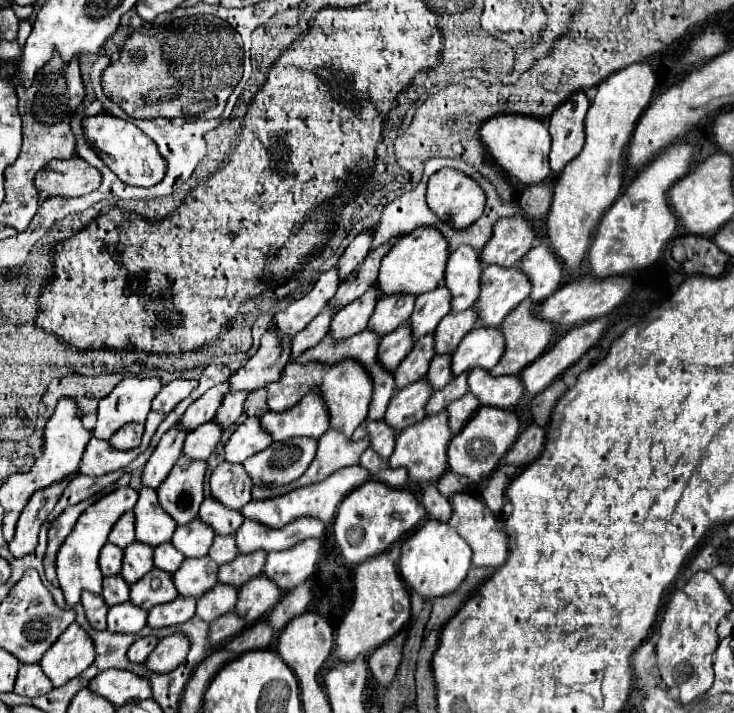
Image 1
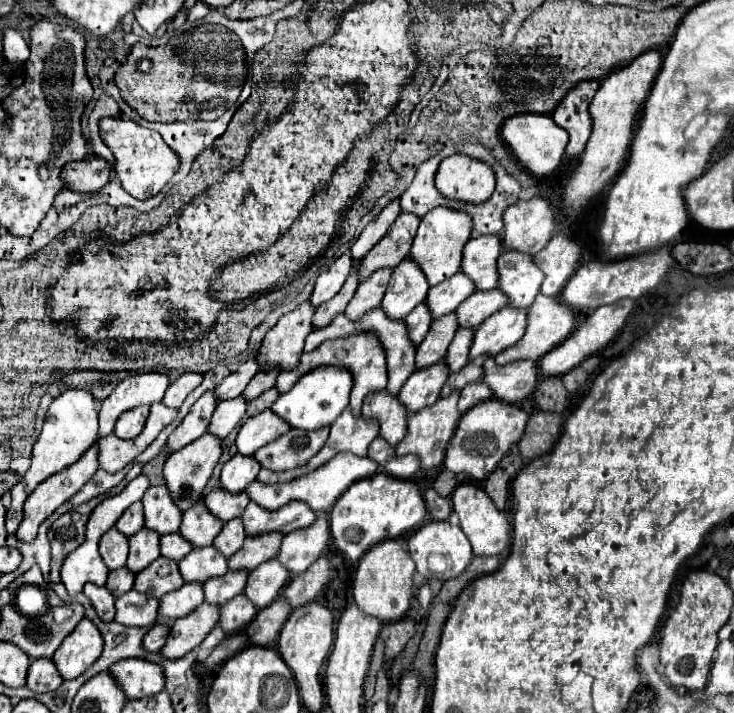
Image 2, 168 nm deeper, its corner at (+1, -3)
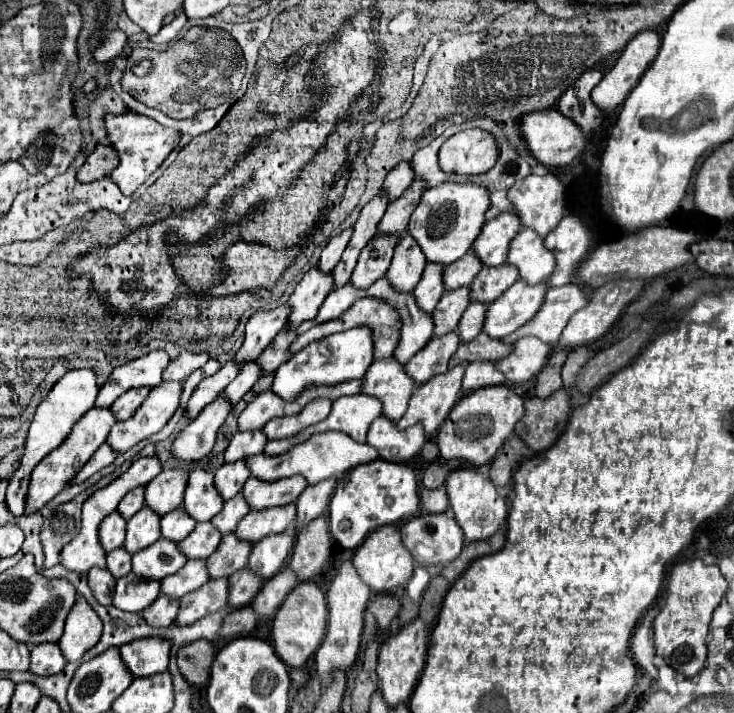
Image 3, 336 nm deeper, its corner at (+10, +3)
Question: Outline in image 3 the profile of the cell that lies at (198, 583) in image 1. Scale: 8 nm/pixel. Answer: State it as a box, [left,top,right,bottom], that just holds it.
[178,522,222,558]

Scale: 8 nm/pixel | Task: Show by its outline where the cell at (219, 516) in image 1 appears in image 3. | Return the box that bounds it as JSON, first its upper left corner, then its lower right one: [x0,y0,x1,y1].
[216,458,250,500]

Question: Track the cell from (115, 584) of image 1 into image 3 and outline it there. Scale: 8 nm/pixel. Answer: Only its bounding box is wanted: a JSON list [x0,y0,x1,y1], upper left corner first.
[108,546,132,578]

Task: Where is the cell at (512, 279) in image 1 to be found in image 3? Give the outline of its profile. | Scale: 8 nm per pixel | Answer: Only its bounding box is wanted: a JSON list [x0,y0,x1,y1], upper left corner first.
[508,228,556,284]

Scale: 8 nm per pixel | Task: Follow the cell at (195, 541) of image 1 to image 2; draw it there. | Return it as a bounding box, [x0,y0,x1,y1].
[179,502,223,548]

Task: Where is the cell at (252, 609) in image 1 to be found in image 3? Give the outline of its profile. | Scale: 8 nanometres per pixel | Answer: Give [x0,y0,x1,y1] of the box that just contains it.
[248,532,296,578]

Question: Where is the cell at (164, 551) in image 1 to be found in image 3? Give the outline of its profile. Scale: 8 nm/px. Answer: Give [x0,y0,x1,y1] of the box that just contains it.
[162,506,196,542]

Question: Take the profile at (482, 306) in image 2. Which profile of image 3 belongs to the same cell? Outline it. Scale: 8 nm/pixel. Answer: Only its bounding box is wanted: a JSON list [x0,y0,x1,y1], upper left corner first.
[470,264,520,302]

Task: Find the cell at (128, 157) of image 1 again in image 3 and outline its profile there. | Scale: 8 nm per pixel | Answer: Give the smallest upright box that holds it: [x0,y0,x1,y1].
[106,112,180,196]

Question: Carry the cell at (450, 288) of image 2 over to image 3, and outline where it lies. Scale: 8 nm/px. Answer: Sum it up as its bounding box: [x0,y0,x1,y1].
[444,250,484,290]

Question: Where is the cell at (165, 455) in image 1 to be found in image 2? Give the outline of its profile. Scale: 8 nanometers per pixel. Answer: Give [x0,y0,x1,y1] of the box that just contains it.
[167,390,217,456]

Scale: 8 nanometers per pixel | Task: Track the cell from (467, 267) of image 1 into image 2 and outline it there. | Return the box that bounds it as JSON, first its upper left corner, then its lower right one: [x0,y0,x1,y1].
[461,236,503,292]

